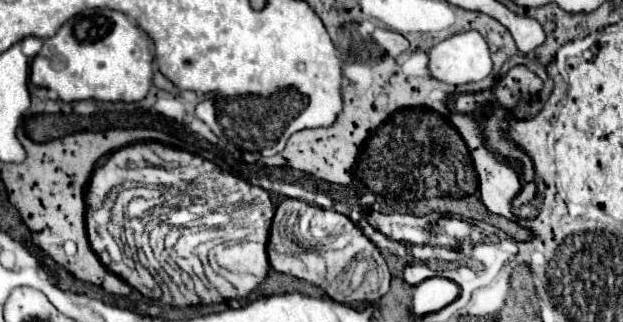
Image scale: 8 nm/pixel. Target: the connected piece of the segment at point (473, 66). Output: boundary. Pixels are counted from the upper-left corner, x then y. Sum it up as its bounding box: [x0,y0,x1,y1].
[429,30,493,84]

